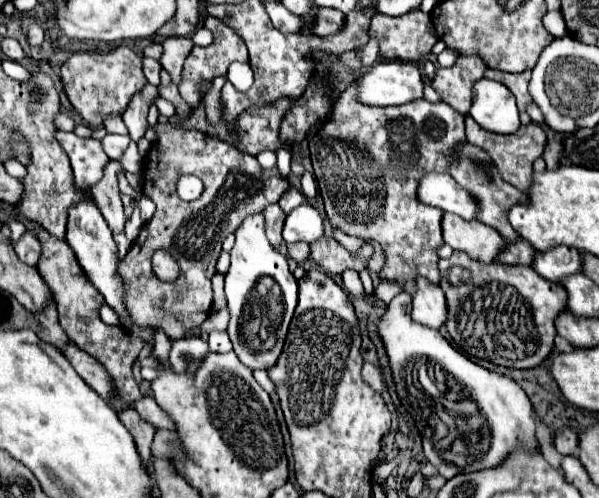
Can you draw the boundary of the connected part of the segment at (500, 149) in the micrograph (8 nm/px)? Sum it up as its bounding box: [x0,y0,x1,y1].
[466,117,546,191]

